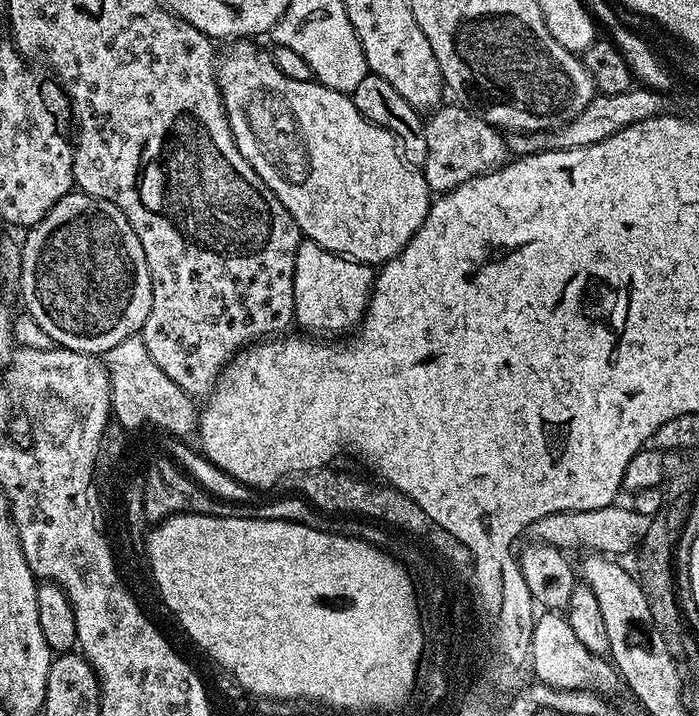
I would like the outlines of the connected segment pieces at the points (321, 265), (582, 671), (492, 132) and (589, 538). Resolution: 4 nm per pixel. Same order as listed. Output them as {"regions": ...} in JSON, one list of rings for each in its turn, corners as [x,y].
{"regions":[[[[301,239],[298,254],[294,256],[295,323],[309,328],[304,330],[312,334],[347,333],[355,329],[363,321],[368,299],[372,297],[373,279],[373,265],[354,260],[351,256],[340,256],[318,246],[313,240]]],[[[544,610],[535,617],[532,626],[532,672],[537,681],[548,684],[552,688],[578,688],[597,694],[609,694],[619,683],[619,675],[612,662],[586,650],[582,642],[578,642],[574,630],[570,630],[567,615],[556,610]]],[[[447,104],[435,109],[424,120],[426,162],[422,171],[429,190],[434,194],[449,192],[462,186],[462,182],[470,182],[470,178],[493,172],[502,167],[510,156],[508,142],[501,129],[487,124],[484,117],[471,107],[459,108],[456,104]]],[[[619,503],[611,504],[598,510],[582,510],[581,512],[559,512],[546,514],[538,518],[530,529],[537,541],[550,544],[561,550],[568,548],[586,548],[593,553],[607,554],[612,558],[620,558],[623,552],[635,553],[646,534],[649,517],[633,511],[631,507],[620,508]]]]}

